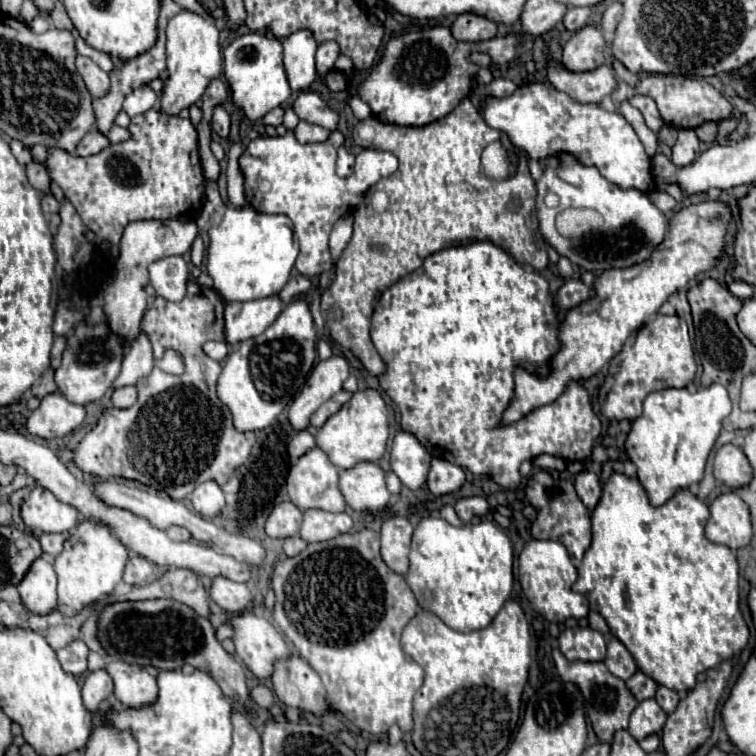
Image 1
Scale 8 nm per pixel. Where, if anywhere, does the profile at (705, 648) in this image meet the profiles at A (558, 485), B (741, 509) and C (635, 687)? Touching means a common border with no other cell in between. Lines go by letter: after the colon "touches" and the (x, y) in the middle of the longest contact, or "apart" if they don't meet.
A: touches (591, 538)
B: touches (716, 543)
C: touches (649, 676)

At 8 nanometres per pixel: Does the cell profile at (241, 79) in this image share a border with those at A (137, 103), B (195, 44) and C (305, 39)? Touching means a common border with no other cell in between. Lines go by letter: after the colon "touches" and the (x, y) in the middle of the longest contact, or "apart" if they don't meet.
A: apart
B: touches (222, 61)
C: touches (284, 68)

